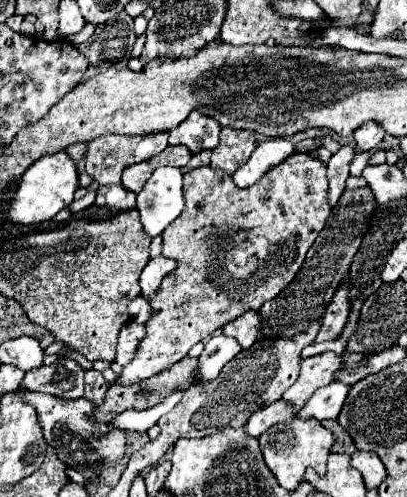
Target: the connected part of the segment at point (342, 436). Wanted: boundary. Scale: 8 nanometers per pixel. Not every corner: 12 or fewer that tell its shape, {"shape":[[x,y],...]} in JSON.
{"shape":[[324,421],[334,433],[332,451],[352,455],[356,451],[352,437],[338,421]]}

